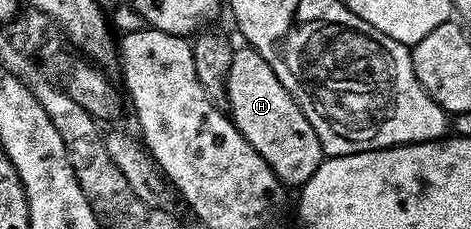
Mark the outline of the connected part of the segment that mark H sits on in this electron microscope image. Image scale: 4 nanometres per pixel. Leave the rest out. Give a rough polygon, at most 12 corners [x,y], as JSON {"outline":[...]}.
{"outline":[[235,49],[234,126],[290,188],[324,151],[268,60]]}

